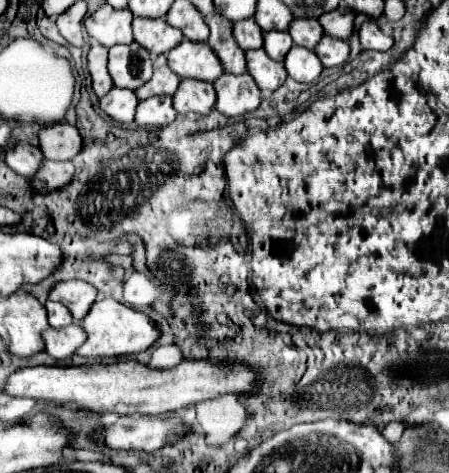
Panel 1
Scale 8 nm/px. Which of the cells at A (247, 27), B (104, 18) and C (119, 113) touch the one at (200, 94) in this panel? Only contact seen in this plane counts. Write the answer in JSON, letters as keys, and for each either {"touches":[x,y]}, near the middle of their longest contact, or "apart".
{"A":"apart","B":"apart","C":"apart"}

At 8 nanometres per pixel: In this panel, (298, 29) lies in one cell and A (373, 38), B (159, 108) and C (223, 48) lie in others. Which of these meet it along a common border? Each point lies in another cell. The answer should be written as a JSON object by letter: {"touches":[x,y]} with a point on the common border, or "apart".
{"A":"apart","B":"apart","C":"apart"}

